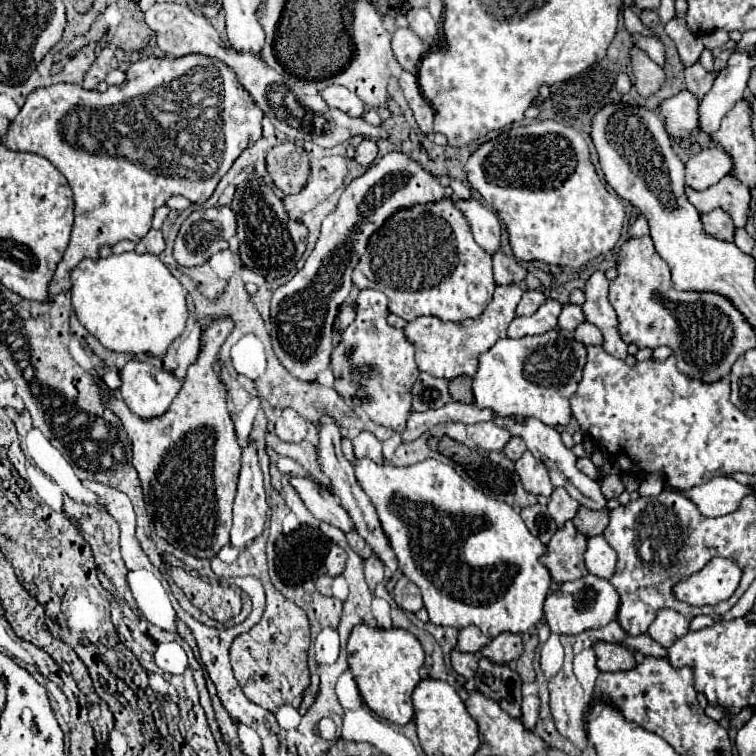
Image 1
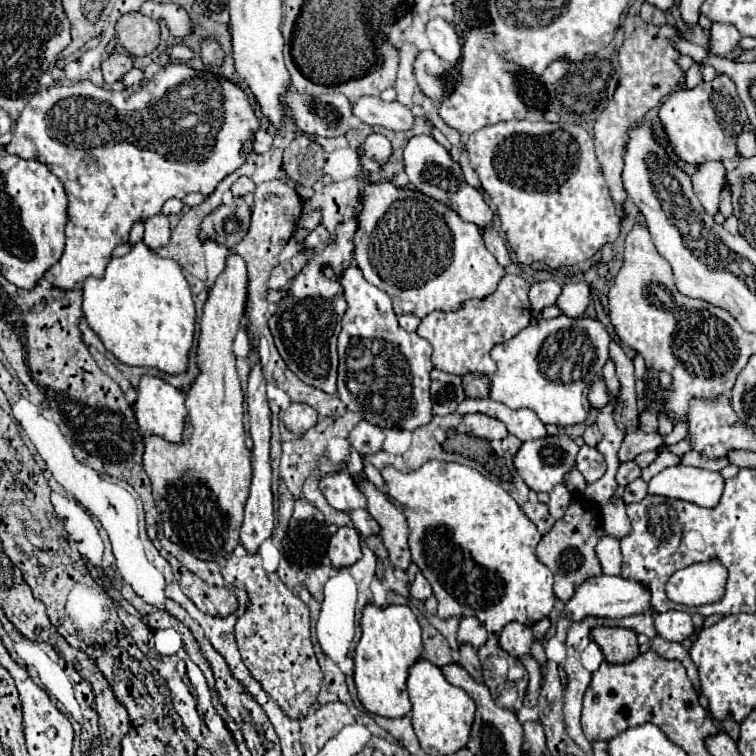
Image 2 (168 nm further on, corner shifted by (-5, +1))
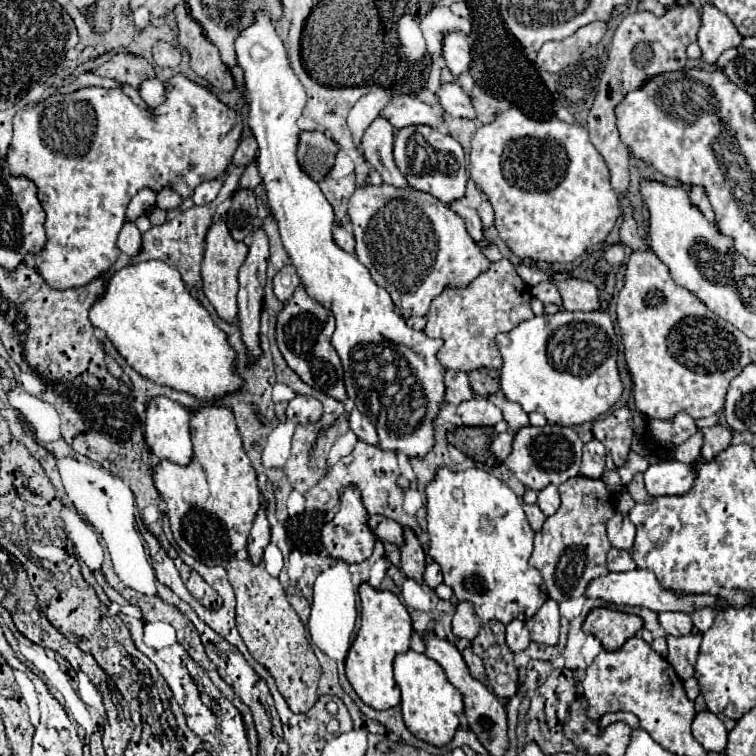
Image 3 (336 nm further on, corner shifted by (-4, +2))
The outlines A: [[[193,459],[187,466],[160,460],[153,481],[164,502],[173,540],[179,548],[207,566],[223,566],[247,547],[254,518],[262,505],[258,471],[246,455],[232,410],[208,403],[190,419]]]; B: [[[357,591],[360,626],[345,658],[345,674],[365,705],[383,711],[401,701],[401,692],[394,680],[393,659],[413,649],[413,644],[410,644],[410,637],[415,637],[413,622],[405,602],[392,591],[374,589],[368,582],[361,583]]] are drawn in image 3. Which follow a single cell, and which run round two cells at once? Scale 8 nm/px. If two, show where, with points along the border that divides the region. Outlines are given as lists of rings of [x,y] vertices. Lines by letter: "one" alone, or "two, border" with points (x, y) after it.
A: one
B: one

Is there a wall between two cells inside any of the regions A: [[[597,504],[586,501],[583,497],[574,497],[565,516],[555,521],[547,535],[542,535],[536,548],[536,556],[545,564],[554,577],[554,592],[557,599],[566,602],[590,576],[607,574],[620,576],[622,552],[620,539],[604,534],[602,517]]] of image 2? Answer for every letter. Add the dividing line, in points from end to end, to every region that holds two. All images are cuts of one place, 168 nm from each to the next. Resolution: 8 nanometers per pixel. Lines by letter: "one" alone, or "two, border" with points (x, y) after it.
A: two, border (604, 535), (597, 541), (594, 548), (602, 572)

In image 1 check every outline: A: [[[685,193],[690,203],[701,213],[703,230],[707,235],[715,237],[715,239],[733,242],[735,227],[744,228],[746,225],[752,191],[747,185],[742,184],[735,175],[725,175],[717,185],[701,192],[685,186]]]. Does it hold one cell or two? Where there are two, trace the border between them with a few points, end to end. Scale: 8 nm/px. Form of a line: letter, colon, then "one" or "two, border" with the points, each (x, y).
A: two, border (701, 214), (721, 208), (730, 217), (735, 226)

